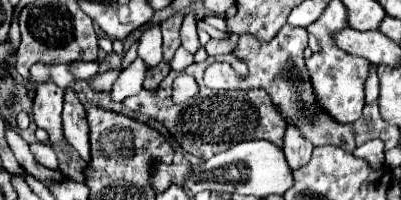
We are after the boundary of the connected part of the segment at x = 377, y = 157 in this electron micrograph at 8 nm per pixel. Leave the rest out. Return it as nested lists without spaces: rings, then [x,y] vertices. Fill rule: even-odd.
[[[375,138],[375,140],[369,140],[369,142],[365,142],[363,146],[355,148],[353,154],[359,156],[359,158],[369,160],[369,164],[371,164],[373,168],[379,168],[379,166],[383,166],[383,150],[385,150],[383,140]]]

